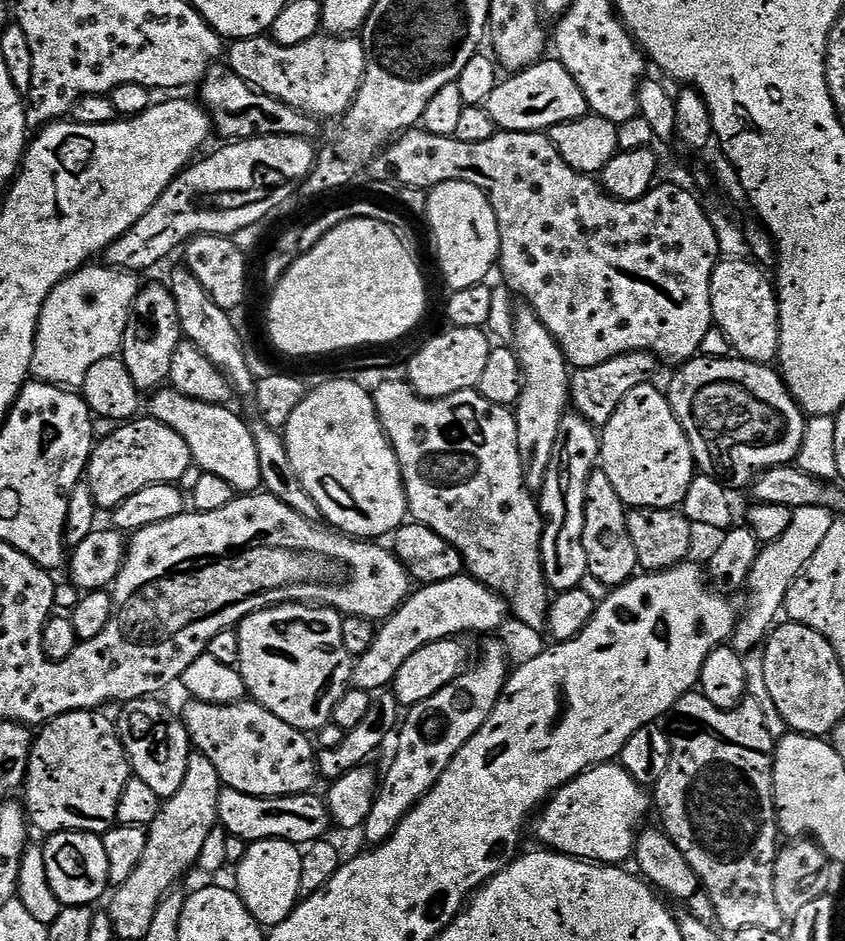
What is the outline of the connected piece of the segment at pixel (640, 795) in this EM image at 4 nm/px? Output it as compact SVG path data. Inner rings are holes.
M619 762L598 764L595 768L588 769L581 776L564 785L543 805L542 811L539 813L540 821L538 821L539 816L535 821L535 824L537 823L536 836L544 843L541 845L545 849L559 852L561 856L575 856L578 860L605 866L623 865L625 863L623 860L627 856L629 859L633 855L638 829L645 823L643 820L648 808L650 812L650 796L649 793L647 796L644 792L647 792L645 785L630 778L630 774Z

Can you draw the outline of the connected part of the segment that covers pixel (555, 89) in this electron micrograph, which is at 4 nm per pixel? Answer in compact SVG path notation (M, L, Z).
M545 58L539 64L523 68L504 79L497 83L494 94L490 94L490 98L482 105L499 131L547 133L562 122L581 120L583 116L589 115L586 94L582 94L559 59Z

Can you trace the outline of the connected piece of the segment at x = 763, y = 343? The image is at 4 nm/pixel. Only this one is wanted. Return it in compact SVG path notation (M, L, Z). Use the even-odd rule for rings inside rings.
M724 258L717 263L710 282L712 318L715 327L724 332L725 338L739 359L753 360L755 364L771 365L780 354L780 302L778 292L773 281L769 277L768 280L764 277L764 272L760 269L763 267L751 259L748 260L727 260L727 258Z

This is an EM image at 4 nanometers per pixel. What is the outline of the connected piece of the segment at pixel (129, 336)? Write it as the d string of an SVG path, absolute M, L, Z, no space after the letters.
M145 283L132 303L132 313L124 331L122 359L128 365L130 378L142 394L152 394L168 384L170 358L182 343L178 306L172 297L171 287L164 284Z

